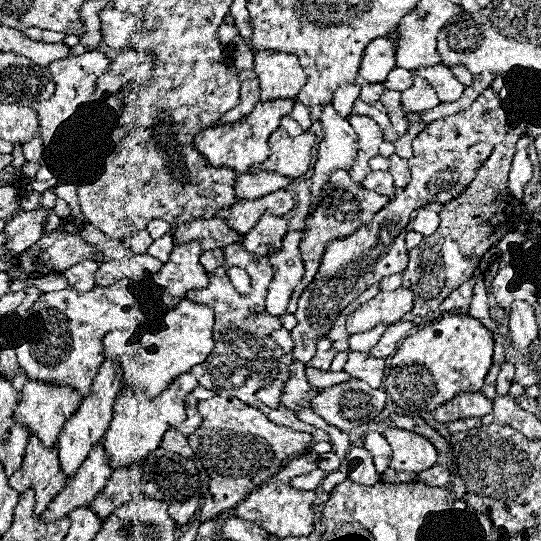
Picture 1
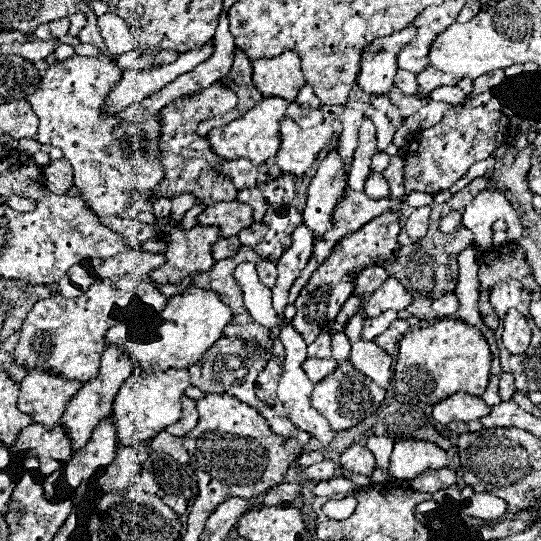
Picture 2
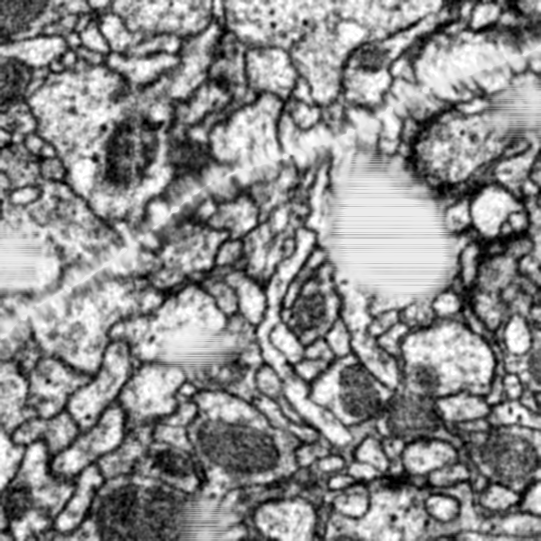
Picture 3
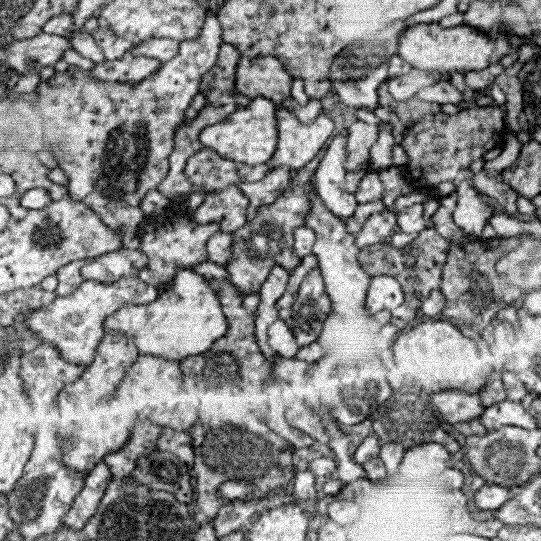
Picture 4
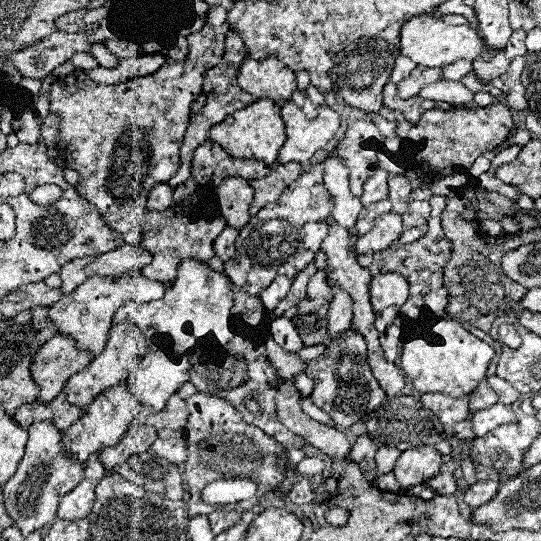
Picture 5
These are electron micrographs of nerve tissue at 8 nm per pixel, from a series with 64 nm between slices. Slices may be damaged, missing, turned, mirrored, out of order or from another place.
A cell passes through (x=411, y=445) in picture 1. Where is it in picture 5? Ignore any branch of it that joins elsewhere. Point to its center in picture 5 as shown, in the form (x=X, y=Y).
(x=414, y=466)

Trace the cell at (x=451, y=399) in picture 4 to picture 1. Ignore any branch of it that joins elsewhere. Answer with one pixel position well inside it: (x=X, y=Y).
(x=462, y=406)

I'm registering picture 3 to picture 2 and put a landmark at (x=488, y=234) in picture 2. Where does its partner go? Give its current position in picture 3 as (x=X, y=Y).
(x=497, y=230)

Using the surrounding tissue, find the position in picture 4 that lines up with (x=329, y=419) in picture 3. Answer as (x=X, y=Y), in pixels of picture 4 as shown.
(x=329, y=420)

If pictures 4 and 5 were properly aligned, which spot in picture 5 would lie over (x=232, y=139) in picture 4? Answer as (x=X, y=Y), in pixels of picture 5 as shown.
(x=239, y=138)

